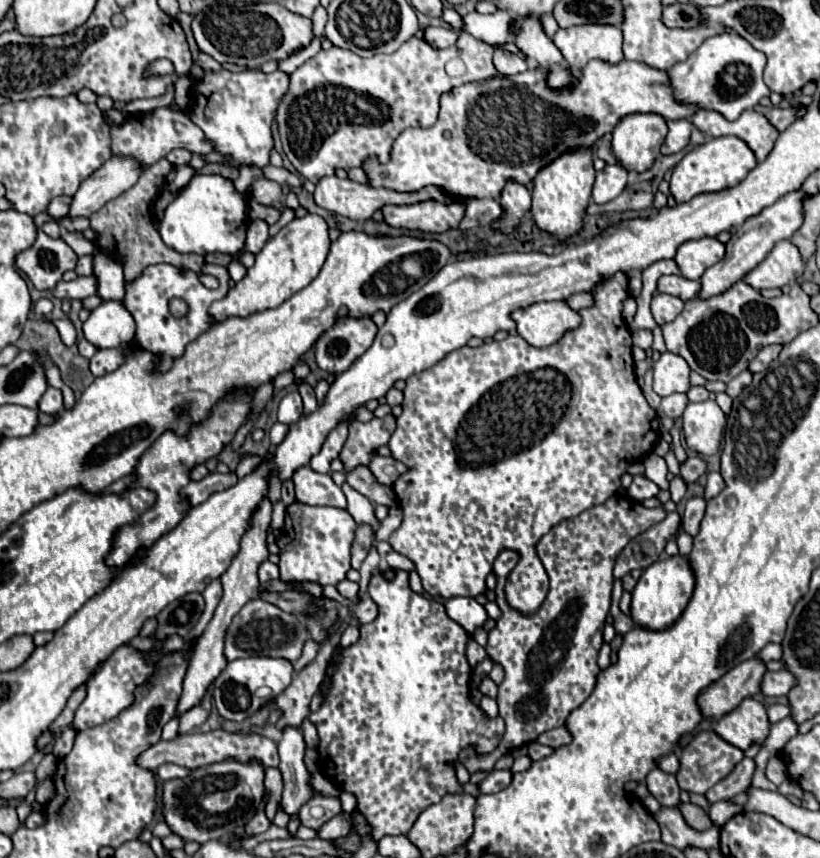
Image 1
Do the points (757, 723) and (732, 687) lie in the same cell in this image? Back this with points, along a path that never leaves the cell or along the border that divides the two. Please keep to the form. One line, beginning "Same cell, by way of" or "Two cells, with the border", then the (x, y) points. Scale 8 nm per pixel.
Two cells, with the border (713, 722), (736, 709), (743, 702), (743, 699), (757, 697)

